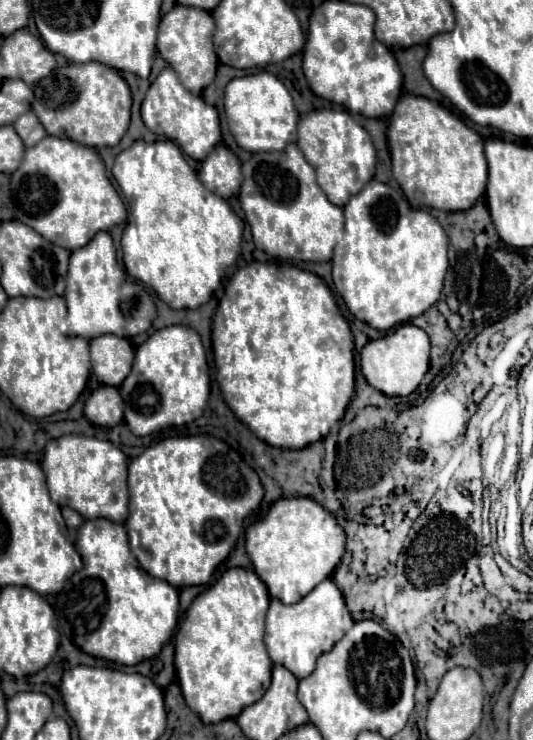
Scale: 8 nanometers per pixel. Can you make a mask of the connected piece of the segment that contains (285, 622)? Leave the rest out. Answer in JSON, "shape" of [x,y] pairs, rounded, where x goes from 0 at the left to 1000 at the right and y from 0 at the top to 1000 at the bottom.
{"shape":[[[608,782],[589,799],[582,799],[574,807],[548,818],[533,818],[522,809],[507,809],[495,855],[495,869],[507,891],[544,904],[559,918],[582,912],[604,880],[619,880],[619,874],[645,858],[645,836],[645,807],[623,782]]]}

